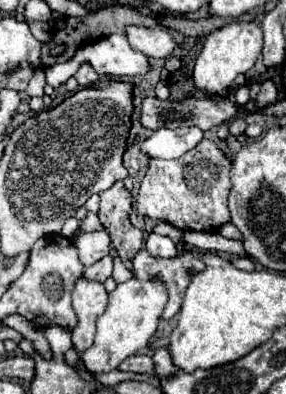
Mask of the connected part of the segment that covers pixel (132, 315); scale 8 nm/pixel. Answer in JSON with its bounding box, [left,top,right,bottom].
[80,277,168,373]

